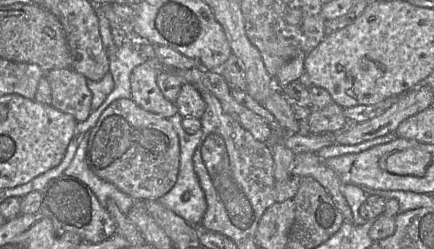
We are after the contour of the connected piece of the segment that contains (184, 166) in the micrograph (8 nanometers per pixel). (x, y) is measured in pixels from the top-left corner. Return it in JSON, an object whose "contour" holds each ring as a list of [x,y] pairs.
{"contour":[[[176,113],[169,118],[179,137],[180,168],[173,188],[158,201],[181,216],[191,226],[202,230],[202,219],[207,209],[205,194],[194,170],[193,155],[201,139],[201,129],[188,134],[183,126],[183,117]]]}

